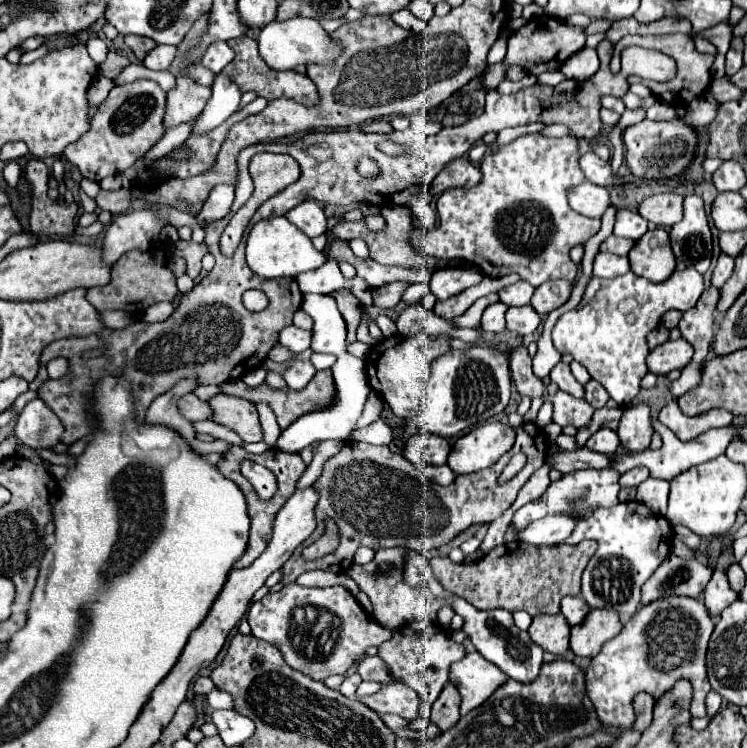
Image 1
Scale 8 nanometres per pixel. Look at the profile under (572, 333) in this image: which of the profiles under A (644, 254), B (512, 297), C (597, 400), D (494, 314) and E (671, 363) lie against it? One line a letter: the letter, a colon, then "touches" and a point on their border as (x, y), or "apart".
A: touches (649, 279)
B: apart
C: touches (602, 385)
D: apart
E: touches (645, 360)

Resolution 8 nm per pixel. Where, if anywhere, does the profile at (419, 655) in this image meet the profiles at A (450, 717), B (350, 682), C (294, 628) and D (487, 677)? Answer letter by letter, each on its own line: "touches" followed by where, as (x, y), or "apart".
A: touches (436, 700)
B: apart
C: touches (387, 639)
D: touches (451, 666)

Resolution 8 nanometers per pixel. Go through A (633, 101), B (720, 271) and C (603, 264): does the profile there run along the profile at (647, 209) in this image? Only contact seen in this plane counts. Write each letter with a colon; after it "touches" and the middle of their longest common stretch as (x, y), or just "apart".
A: apart
B: apart
C: apart

